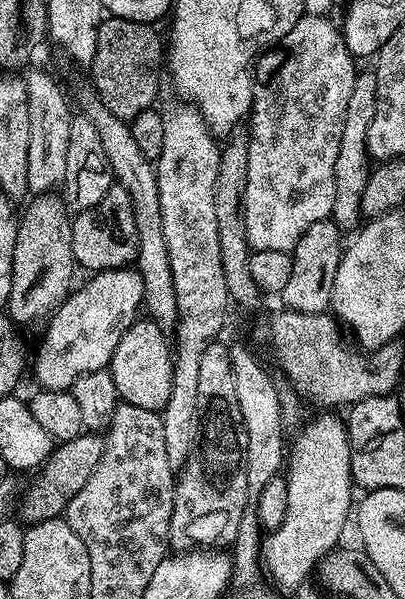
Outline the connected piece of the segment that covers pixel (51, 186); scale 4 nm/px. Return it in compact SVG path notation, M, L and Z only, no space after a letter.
M29 71L24 75L28 85L28 185L31 192L50 193L61 184L64 165L68 165L72 103L66 100L65 93L48 72Z

